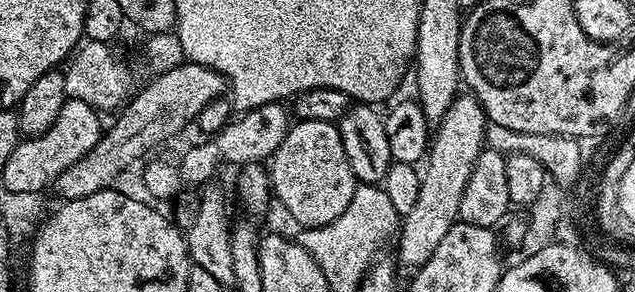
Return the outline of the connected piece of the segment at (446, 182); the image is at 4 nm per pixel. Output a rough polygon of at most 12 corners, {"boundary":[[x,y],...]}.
{"boundary":[[455,97],[434,127],[397,262],[414,272],[459,221],[487,111]]}

